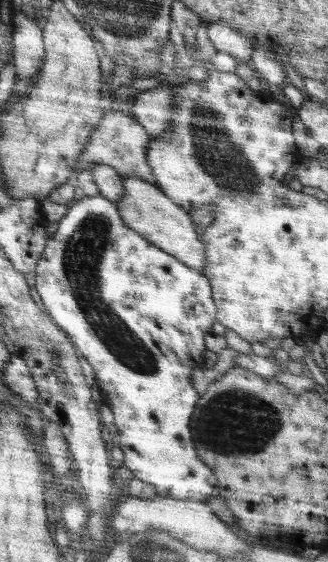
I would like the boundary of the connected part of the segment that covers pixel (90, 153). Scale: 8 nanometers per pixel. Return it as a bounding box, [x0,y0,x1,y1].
[71,108,159,188]

